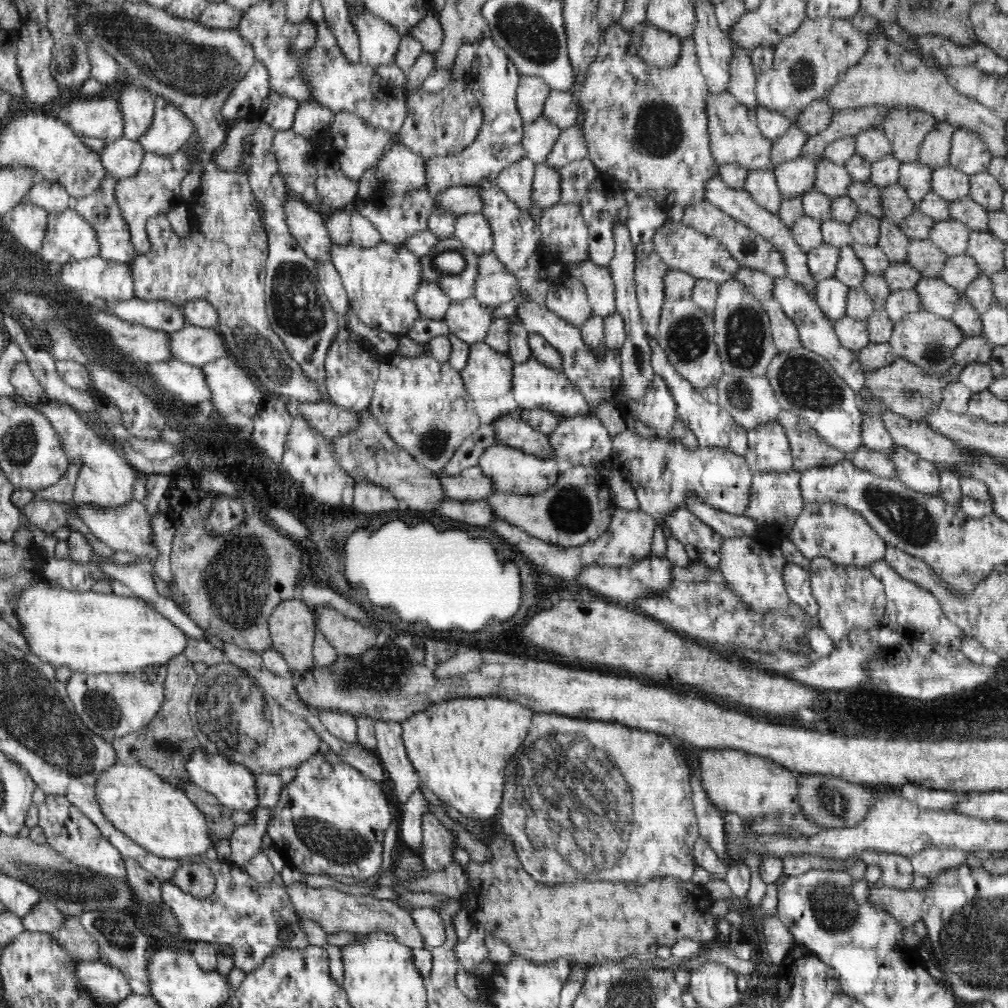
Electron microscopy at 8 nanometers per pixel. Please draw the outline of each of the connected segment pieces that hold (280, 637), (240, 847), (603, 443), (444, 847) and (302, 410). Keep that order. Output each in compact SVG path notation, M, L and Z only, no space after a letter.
M300 599L281 602L274 608L270 616L269 631L273 650L277 651L286 660L289 665L290 676L296 681L315 666L313 649L316 630L315 610L309 608Z
M260 808L254 811L255 823L251 825L238 825L232 833L230 841L231 854L228 862L239 867L244 866L255 854L260 853L262 836L272 820L272 809L267 811Z
M576 415L564 418L547 437L554 451L553 459L559 466L560 472L572 466L595 467L599 463L608 463L612 456L612 436L596 416Z
M429 811L422 816L423 849L420 856L429 871L439 871L452 862L456 843L452 833Z
M290 400L286 404L293 418L305 418L322 436L327 439L344 436L359 425L359 413L342 408L330 401L302 402Z

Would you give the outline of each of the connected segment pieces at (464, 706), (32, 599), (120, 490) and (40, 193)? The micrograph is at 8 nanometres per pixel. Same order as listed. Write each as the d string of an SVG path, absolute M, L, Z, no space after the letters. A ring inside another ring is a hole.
M454 698L402 721L402 740L410 762L428 789L466 818L489 820L502 804L504 768L528 736L534 714L508 699Z
M48 582L34 583L22 589L12 600L13 614L22 624L19 630L26 639L30 651L45 663L55 668L68 667L70 671L102 674L122 674L140 672L146 667L152 668L156 664L165 664L172 658L183 654L188 644L185 632L174 626L163 614L160 614L146 602L136 598L105 594L93 591L78 591Z
M50 400L36 404L34 407L50 419L52 429L56 429L56 433L62 437L62 447L69 457L68 464L72 459L82 461L73 492L75 504L78 506L82 506L82 504L99 506L102 510L108 510L108 508L124 506L126 502L133 500L134 484L138 482L138 471L128 463L127 458L118 449L98 437L70 405Z
M41 179L28 190L26 200L34 206L46 209L49 214L68 209L73 201L62 185Z

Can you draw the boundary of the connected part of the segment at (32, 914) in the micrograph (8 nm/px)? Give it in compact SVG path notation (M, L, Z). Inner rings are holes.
M46 899L37 902L28 914L22 917L24 929L30 932L43 932L54 935L66 922L67 915Z

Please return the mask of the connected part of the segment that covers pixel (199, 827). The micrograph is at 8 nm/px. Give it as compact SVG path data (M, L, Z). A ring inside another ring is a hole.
M116 762L104 769L96 782L100 810L114 828L160 858L179 859L182 856L204 856L214 843L207 833L204 813L184 792L162 781L154 771L138 763Z

